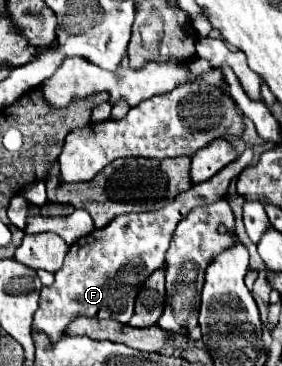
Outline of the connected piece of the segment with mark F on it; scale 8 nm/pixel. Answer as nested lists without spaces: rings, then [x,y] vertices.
[[[247,148],[237,162],[227,164],[213,178],[201,184],[193,184],[187,192],[177,194],[163,208],[155,212],[121,214],[115,220],[111,220],[109,226],[95,230],[95,232],[101,232],[101,236],[89,234],[77,240],[69,248],[63,266],[55,272],[53,286],[47,286],[41,290],[41,304],[39,304],[39,310],[35,312],[33,328],[37,332],[43,332],[53,344],[61,336],[65,336],[67,326],[77,316],[109,318],[109,320],[127,324],[133,316],[133,306],[135,306],[137,292],[141,290],[141,284],[145,284],[151,272],[155,272],[157,268],[163,268],[165,264],[165,252],[169,248],[169,242],[177,224],[193,208],[207,206],[223,198],[227,194],[229,182],[235,176],[239,176],[245,166],[249,166],[251,158],[253,158],[253,150]]]

